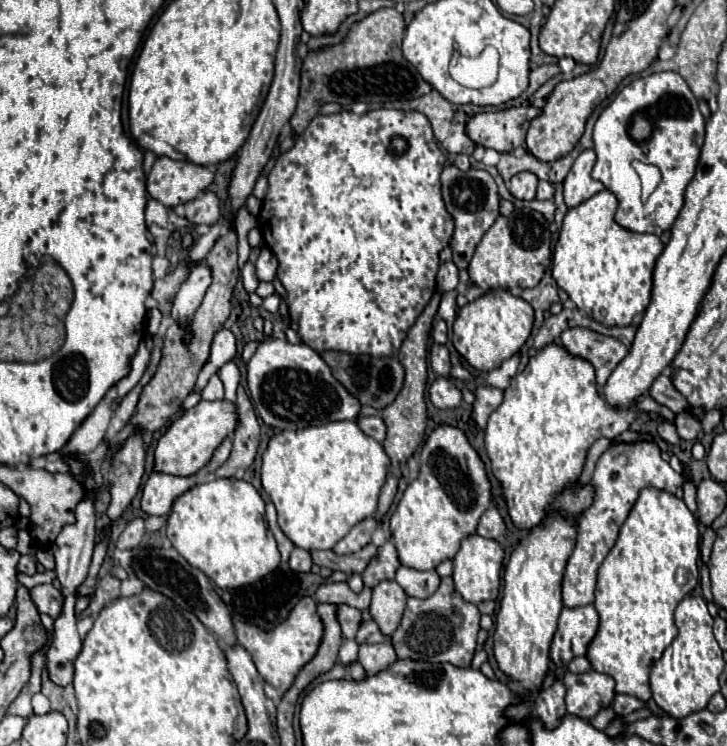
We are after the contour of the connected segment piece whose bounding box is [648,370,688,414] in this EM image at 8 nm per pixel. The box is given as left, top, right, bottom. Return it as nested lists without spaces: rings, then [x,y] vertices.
[[[664,370],[650,386],[648,394],[662,406],[670,408],[674,414],[686,410],[686,398],[682,398],[682,394],[678,394],[678,390],[674,390],[670,378],[668,378],[668,370]]]

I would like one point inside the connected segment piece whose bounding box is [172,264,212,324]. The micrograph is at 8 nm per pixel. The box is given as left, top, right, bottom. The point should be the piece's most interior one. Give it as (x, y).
(191, 293)

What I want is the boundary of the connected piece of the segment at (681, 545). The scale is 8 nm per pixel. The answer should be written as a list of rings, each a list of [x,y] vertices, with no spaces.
[[[652,486],[640,492],[636,504],[632,506],[626,522],[620,528],[614,548],[610,550],[610,554],[606,556],[606,560],[598,570],[594,608],[600,614],[600,628],[594,640],[590,642],[586,654],[596,672],[608,674],[616,680],[616,692],[636,696],[642,702],[648,702],[652,698],[648,686],[650,668],[678,634],[678,628],[674,624],[674,610],[678,602],[686,594],[690,594],[700,582],[698,542],[700,542],[698,520],[688,510],[682,498],[676,498],[674,494]]]

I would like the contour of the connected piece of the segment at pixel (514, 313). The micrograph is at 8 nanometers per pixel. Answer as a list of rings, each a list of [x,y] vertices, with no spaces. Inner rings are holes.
[[[492,290],[482,294],[474,302],[466,304],[454,322],[454,348],[476,370],[490,372],[498,368],[506,358],[514,356],[528,340],[534,322],[534,310],[522,298],[512,296],[508,290]]]

